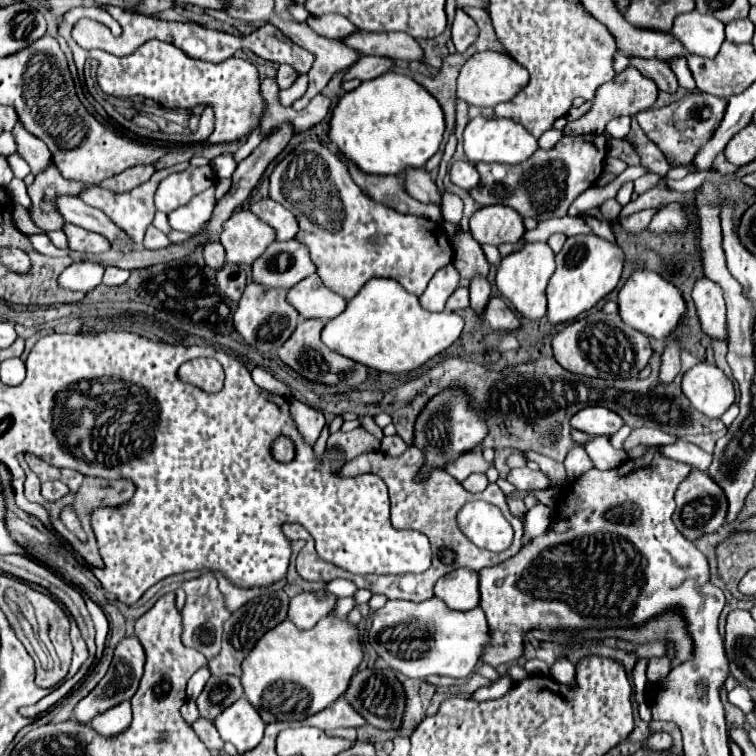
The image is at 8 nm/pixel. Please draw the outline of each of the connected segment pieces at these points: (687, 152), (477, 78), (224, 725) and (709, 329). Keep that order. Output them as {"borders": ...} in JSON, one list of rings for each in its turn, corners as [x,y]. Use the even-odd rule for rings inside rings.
{"borders":[[[[698,91],[698,93],[684,95],[680,101],[672,103],[668,107],[642,111],[642,113],[636,115],[636,119],[638,119],[640,127],[644,129],[644,133],[664,151],[664,155],[666,155],[670,165],[686,165],[702,149],[702,143],[706,145],[712,139],[716,127],[724,119],[726,105],[728,105],[728,99],[714,97],[714,95]]],[[[482,51],[482,53],[474,53],[464,63],[458,75],[456,97],[466,101],[470,107],[494,107],[498,103],[510,101],[526,83],[528,83],[528,71],[516,65],[514,59],[508,59],[508,55],[496,51]]],[[[242,697],[224,709],[216,719],[214,725],[224,741],[230,741],[238,755],[252,751],[260,741],[266,723],[258,715],[258,711]]],[[[700,277],[694,283],[692,299],[694,299],[704,333],[708,333],[710,337],[724,339],[726,337],[726,305],[724,305],[722,289],[708,277]]]]}

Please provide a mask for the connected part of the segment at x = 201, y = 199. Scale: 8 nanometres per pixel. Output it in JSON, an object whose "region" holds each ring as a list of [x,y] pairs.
{"region":[[[210,187],[208,191],[196,195],[188,205],[178,207],[176,211],[168,213],[170,227],[174,231],[184,231],[190,235],[198,233],[214,211],[214,203],[216,203],[214,191],[216,191],[216,187]]]}

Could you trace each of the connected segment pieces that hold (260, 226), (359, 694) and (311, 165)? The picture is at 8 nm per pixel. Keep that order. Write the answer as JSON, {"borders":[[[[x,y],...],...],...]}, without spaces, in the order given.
{"borders":[[[[238,209],[224,223],[220,243],[226,251],[226,263],[250,265],[274,241],[276,233],[260,221],[250,209]]],[[[358,669],[354,677],[350,679],[350,685],[344,693],[344,699],[360,711],[360,715],[366,719],[366,723],[378,727],[378,729],[398,729],[402,723],[404,713],[404,689],[400,681],[394,677],[392,669]]],[[[302,141],[274,167],[270,175],[270,197],[298,219],[300,231],[294,239],[308,247],[312,263],[316,265],[316,275],[322,279],[322,283],[346,301],[350,301],[372,277],[396,279],[406,291],[420,297],[432,275],[452,261],[454,251],[448,233],[440,223],[416,215],[402,215],[390,207],[384,207],[382,203],[372,203],[352,181],[346,163],[318,141]]]]}

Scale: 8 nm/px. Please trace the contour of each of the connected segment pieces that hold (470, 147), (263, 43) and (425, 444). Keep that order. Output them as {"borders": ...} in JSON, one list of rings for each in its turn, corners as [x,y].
{"borders":[[[[476,117],[468,121],[464,129],[464,151],[470,163],[502,163],[502,165],[518,165],[526,161],[534,151],[538,149],[536,137],[532,137],[520,123],[514,123],[512,119],[500,119],[500,117]]],[[[270,23],[256,29],[252,35],[242,38],[242,48],[252,49],[254,55],[266,61],[278,65],[286,63],[298,73],[306,73],[314,63],[314,55],[310,51],[304,51],[302,47],[292,43],[282,31],[278,31],[278,27],[272,27]]],[[[444,391],[428,403],[428,407],[420,413],[420,419],[416,421],[416,447],[420,447],[426,453],[426,467],[422,475],[426,475],[432,467],[442,467],[444,463],[452,461],[458,453],[464,453],[472,447],[476,447],[484,435],[486,427],[482,419],[476,419],[476,411],[468,407],[468,399],[460,395],[460,391]]]]}

